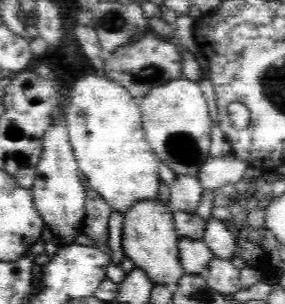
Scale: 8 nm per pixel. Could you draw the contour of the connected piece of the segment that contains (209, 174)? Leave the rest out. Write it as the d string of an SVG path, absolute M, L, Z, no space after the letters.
M233 154L222 157L209 157L200 165L196 176L203 189L215 190L215 192L227 184L241 186L245 175L252 173L252 168L243 159Z

